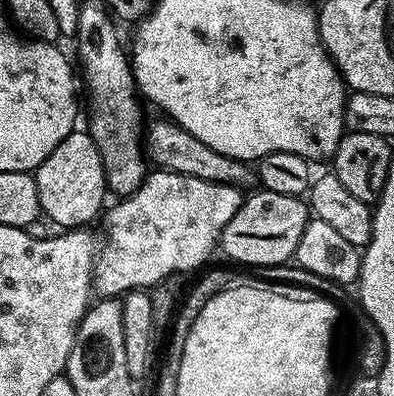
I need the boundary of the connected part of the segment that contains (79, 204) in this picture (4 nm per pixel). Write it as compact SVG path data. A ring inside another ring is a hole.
M73 129L66 138L61 141L54 149L54 153L50 153L50 157L46 157L46 161L42 161L42 165L36 168L34 178L38 185L38 201L43 218L49 219L52 223L57 223L60 229L80 229L95 217L99 216L105 210L104 195L106 196L106 184L104 182L104 166L102 165L102 157L98 153L98 149L94 145L91 135L84 129Z

